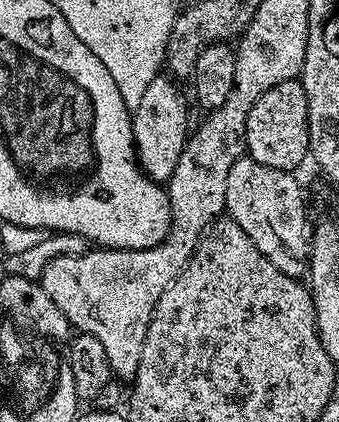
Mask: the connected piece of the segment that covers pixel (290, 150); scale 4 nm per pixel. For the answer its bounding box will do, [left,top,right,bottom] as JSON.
[244,78,309,172]

